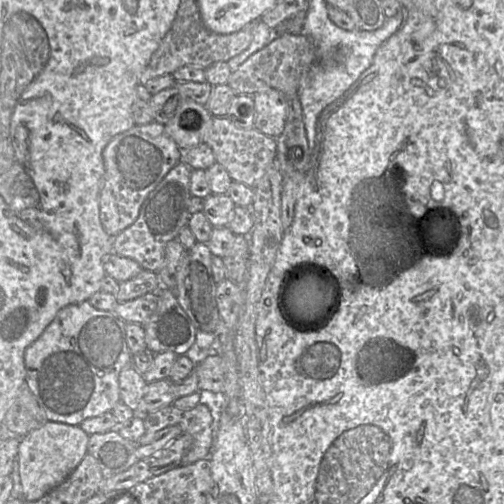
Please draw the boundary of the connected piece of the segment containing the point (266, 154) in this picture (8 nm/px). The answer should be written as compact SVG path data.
M227 117L213 118L203 143L212 149L216 163L226 169L233 182L243 183L252 189L273 166L276 166L276 140L255 128L242 129Z

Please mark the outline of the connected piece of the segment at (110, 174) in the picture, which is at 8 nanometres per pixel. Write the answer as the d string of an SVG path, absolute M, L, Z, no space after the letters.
M157 122L135 125L111 139L103 150L105 174L99 194L99 216L107 234L115 237L135 222L150 193L182 161L182 154L165 126Z

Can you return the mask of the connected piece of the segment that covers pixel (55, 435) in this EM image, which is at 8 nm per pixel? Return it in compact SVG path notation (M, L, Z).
M46 421L20 440L17 465L22 499L36 501L60 485L87 454L89 435L79 426Z

